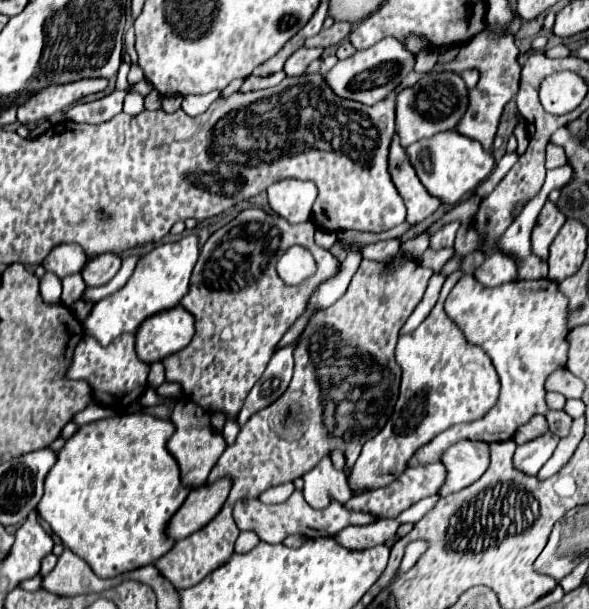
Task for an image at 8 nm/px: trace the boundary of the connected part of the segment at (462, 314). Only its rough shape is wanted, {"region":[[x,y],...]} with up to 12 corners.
{"region":[[459,279],[445,313],[493,361],[491,413],[423,445],[407,467],[461,439],[509,441],[541,413],[567,363],[567,299],[551,279]]}

